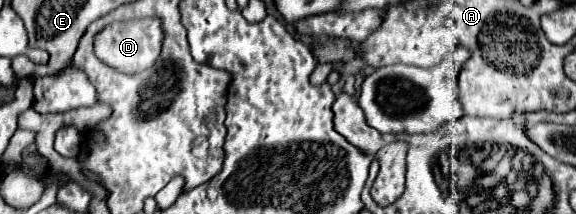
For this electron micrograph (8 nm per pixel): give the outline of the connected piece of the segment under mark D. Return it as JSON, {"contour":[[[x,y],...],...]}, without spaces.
{"contour":[[[157,17],[111,23],[95,35],[95,41],[93,41],[95,55],[103,63],[107,63],[109,67],[113,67],[121,73],[127,73],[127,75],[135,75],[135,73],[141,73],[141,71],[153,67],[153,63],[157,61],[157,57],[161,53],[163,35],[165,33],[163,33],[163,27],[161,27],[161,19],[157,19]]]}

